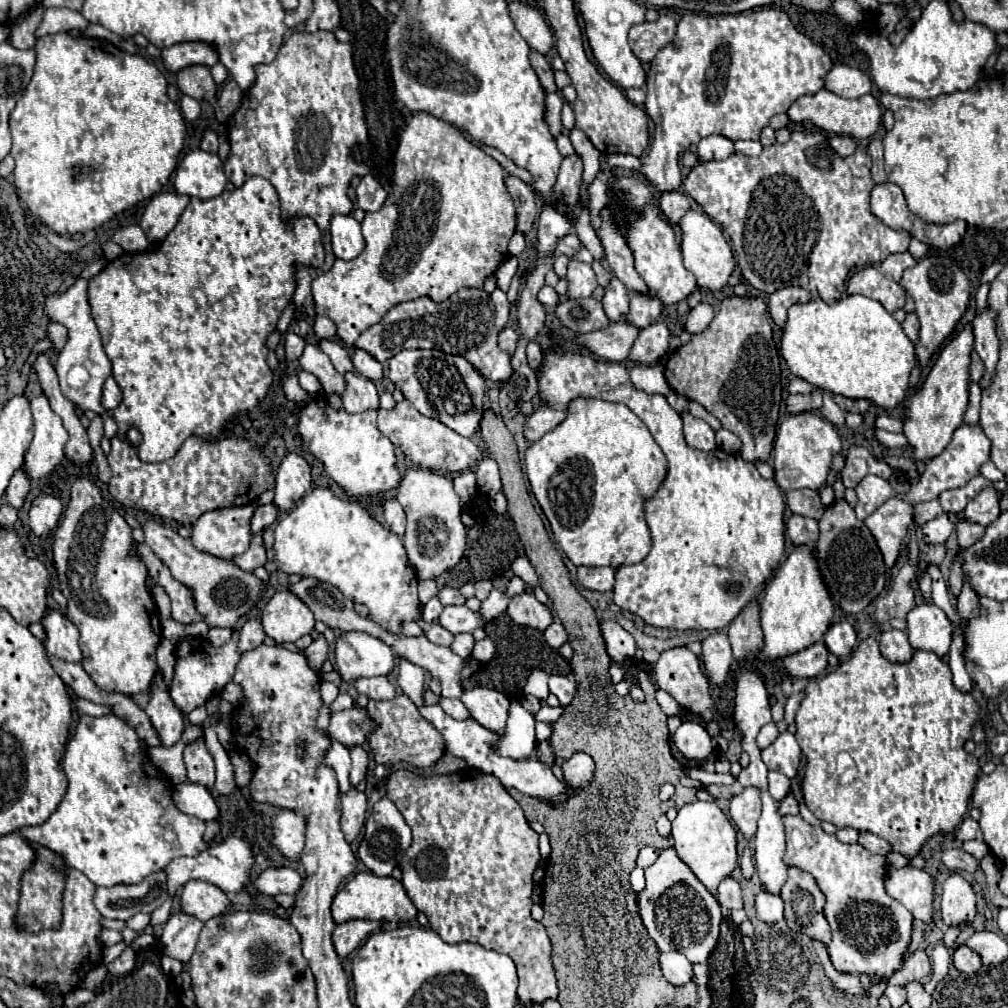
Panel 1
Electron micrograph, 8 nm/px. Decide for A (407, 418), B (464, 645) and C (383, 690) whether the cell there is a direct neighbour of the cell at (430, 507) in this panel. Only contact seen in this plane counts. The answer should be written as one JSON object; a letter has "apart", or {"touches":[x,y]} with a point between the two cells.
{"A":{"touches":[428,469]},"B":"apart","C":"apart"}

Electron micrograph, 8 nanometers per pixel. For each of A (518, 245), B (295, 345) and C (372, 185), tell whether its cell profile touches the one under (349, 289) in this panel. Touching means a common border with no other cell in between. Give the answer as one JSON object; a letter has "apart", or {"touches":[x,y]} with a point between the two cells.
{"A":{"touches":[508,243]},"B":"apart","C":{"touches":[382,204]}}

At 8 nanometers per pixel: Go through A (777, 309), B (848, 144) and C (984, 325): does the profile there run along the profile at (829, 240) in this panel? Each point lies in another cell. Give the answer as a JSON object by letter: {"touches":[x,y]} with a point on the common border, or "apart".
{"A":{"touches":[794,286]},"B":{"touches":[837,152]},"C":"apart"}

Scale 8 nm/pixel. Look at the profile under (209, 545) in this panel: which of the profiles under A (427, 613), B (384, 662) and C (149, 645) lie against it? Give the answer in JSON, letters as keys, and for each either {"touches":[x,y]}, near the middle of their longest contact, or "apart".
{"A":"apart","B":"apart","C":"apart"}

